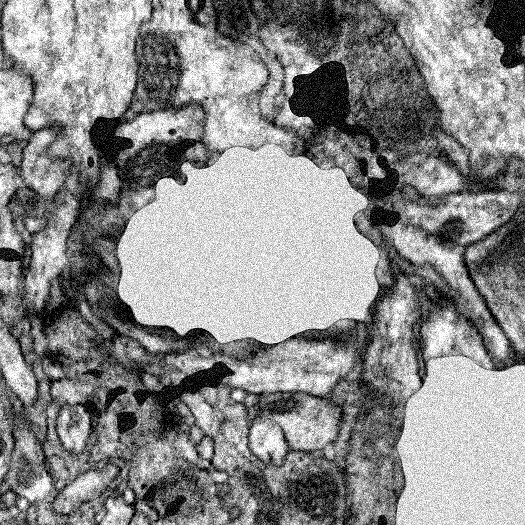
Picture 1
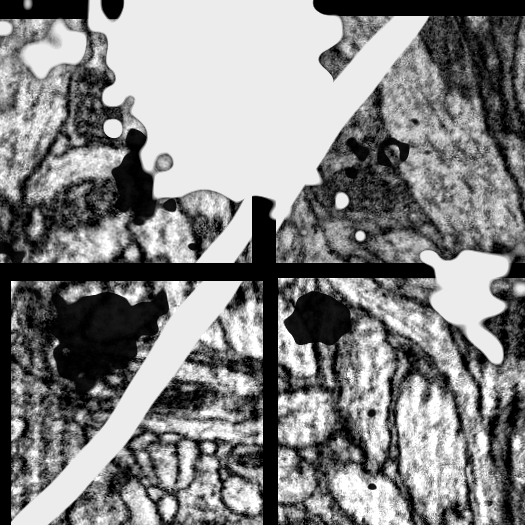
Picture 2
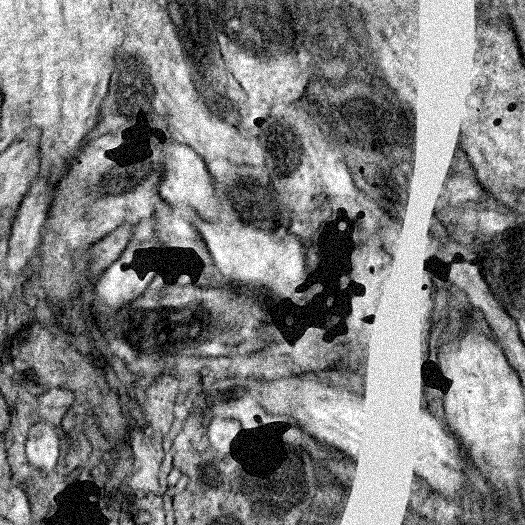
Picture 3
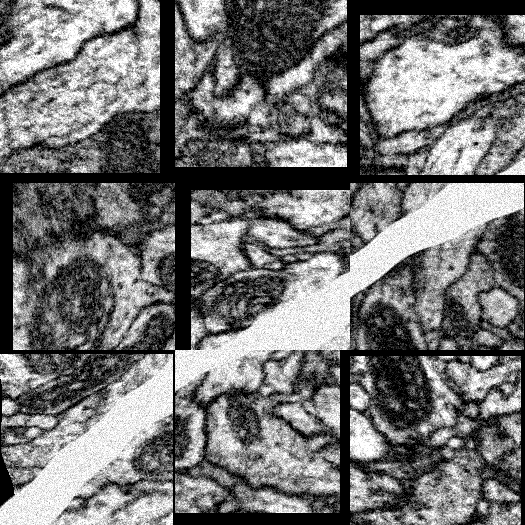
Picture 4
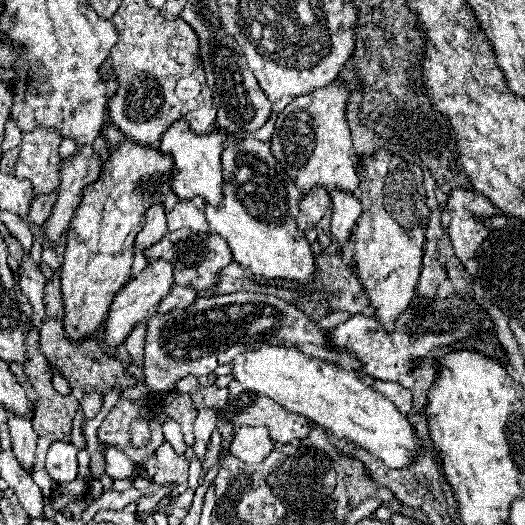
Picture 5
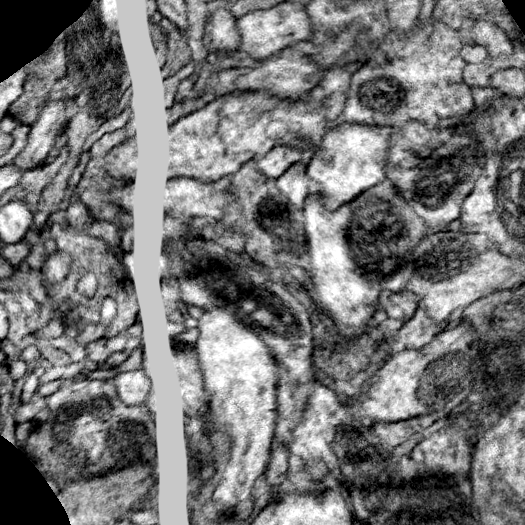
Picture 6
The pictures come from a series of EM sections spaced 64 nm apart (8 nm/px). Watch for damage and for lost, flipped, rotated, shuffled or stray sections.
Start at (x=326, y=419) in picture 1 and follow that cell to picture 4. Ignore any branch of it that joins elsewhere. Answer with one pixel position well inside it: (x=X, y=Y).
(x=463, y=316)

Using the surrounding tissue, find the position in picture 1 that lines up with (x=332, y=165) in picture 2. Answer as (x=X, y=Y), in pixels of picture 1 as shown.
(x=376, y=97)

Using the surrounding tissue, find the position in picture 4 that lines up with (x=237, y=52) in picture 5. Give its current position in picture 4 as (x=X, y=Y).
(x=92, y=359)

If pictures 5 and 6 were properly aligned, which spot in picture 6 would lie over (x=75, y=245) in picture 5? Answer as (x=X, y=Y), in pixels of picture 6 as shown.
(x=213, y=112)

